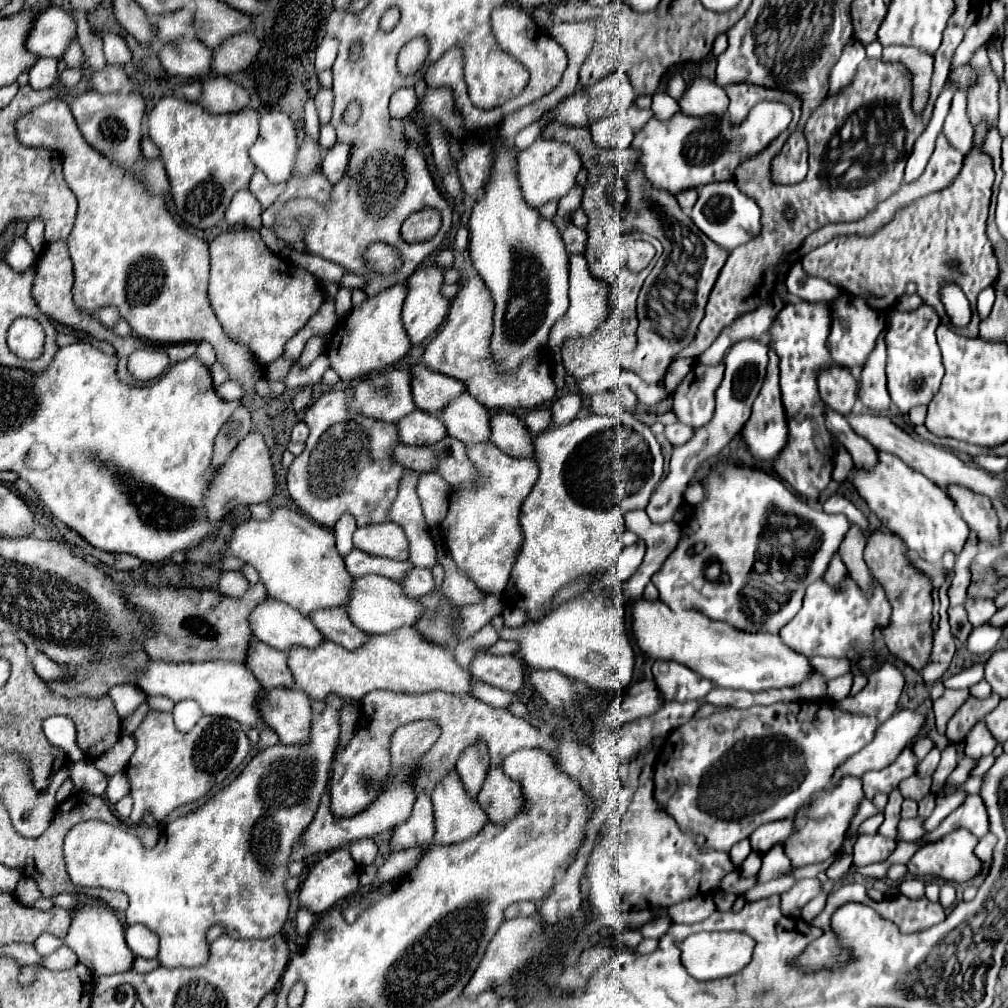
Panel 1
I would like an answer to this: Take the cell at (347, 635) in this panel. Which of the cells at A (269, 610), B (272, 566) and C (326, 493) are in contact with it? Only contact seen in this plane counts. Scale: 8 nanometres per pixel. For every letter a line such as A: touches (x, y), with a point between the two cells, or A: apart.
A: touches (317, 627)
B: touches (327, 608)
C: apart

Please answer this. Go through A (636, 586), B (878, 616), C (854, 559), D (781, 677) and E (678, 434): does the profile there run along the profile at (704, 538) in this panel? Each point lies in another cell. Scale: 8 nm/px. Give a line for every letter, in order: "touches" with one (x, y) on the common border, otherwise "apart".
A: touches (669, 554)
B: touches (801, 603)
C: touches (844, 537)
D: touches (715, 619)
E: apart

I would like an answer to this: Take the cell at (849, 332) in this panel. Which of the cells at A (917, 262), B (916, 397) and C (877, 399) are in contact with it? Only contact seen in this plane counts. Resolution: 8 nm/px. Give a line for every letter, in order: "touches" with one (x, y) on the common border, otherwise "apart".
A: touches (866, 303)
B: touches (885, 323)
C: touches (872, 351)

